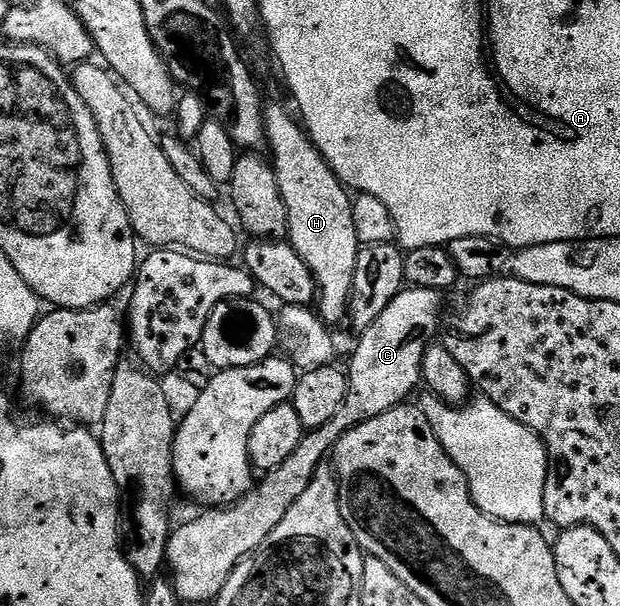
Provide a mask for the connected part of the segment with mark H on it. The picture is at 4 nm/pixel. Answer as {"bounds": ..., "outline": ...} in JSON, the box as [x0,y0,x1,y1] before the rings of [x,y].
{"bounds":[265,104,360,327],"outline":[[[267,104],[265,110],[269,156],[290,224],[288,240],[300,259],[308,263],[318,284],[317,314],[326,325],[334,327],[337,321],[347,320],[350,292],[356,275],[360,246],[356,223],[352,223],[354,202],[346,186],[322,158],[322,153],[311,141],[299,118],[282,105]]]}

